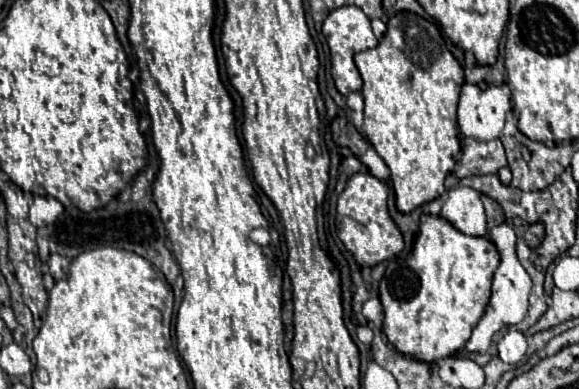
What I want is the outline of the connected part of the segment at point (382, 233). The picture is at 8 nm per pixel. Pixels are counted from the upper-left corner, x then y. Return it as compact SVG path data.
M367 172L353 174L339 196L335 226L337 226L339 238L353 252L355 260L361 266L365 264L375 266L403 250L403 236L401 236L401 230L395 226L393 218L389 216L387 198L389 198L389 186Z

